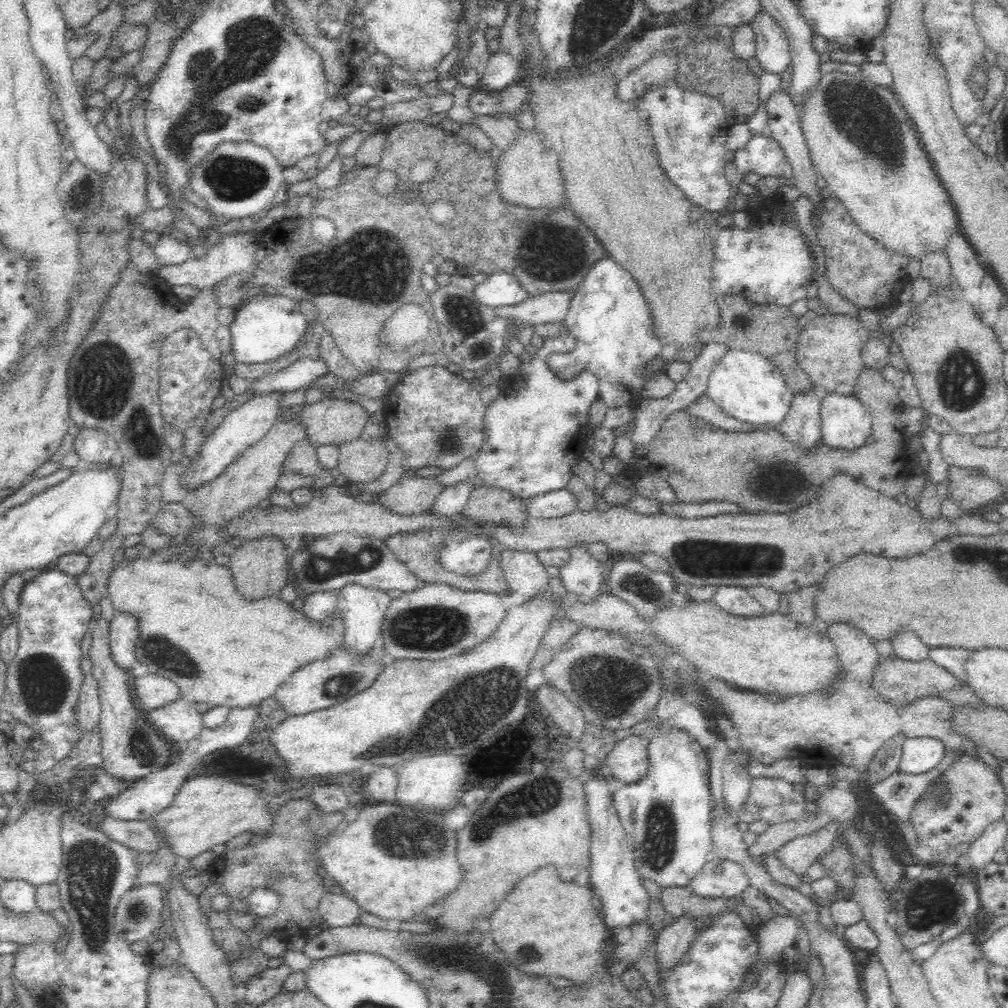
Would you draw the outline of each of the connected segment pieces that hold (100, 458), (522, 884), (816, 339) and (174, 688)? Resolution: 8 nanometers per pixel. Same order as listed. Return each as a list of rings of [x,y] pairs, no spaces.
[[[81,428],[73,442],[74,452],[82,463],[108,462],[119,452],[117,442],[98,429]]]
[[[548,864],[522,878],[516,884],[516,888],[506,896],[506,900],[492,911],[488,917],[491,923],[490,931],[494,934],[496,944],[508,954],[508,958],[528,974],[562,976],[574,983],[586,982],[592,976],[592,972],[603,963],[600,944],[608,933],[596,896],[590,885],[578,886],[576,882],[560,880],[556,866]]]
[[[826,313],[823,316],[811,316],[810,321],[806,324],[805,329],[801,332],[799,335],[798,340],[798,349],[797,349],[797,356],[799,365],[806,371],[806,374],[812,379],[812,382],[816,386],[820,386],[824,393],[838,393],[844,396],[852,395],[854,390],[854,385],[857,379],[857,375],[859,374],[859,371],[862,370],[862,368],[865,366],[862,360],[862,356],[860,356],[859,351],[861,348],[861,345],[869,338],[869,332],[867,330],[864,330],[861,326],[861,322],[857,317],[850,317],[848,315],[838,315],[838,314],[831,314]]]
[[[148,672],[142,677],[134,678],[134,681],[136,696],[140,698],[140,706],[146,712],[166,706],[186,696],[176,682],[159,674]]]

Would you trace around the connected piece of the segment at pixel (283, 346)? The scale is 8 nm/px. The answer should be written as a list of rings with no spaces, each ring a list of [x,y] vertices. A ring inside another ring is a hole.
[[[265,290],[252,293],[249,302],[235,314],[229,330],[233,337],[233,357],[238,362],[263,363],[286,357],[304,347],[311,323],[302,314],[297,301]]]

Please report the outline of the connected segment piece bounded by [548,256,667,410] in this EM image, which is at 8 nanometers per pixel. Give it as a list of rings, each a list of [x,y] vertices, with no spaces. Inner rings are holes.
[[[611,256],[598,262],[583,285],[573,293],[570,310],[564,320],[566,327],[576,336],[576,347],[568,352],[552,352],[548,359],[551,369],[556,374],[576,374],[578,370],[592,371],[599,378],[599,405],[610,409],[628,404],[635,410],[640,402],[651,399],[642,394],[646,392],[646,384],[652,378],[660,378],[660,373],[667,374],[666,364],[658,359],[667,346],[664,340],[660,340],[660,336],[656,336],[656,316],[650,312],[648,306],[650,304],[642,296],[642,290],[630,272],[620,268]]]

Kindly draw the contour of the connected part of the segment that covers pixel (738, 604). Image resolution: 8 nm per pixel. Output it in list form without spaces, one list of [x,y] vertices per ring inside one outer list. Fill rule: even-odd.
[[[720,585],[712,600],[722,610],[741,617],[762,617],[770,614],[765,606],[741,586]]]

